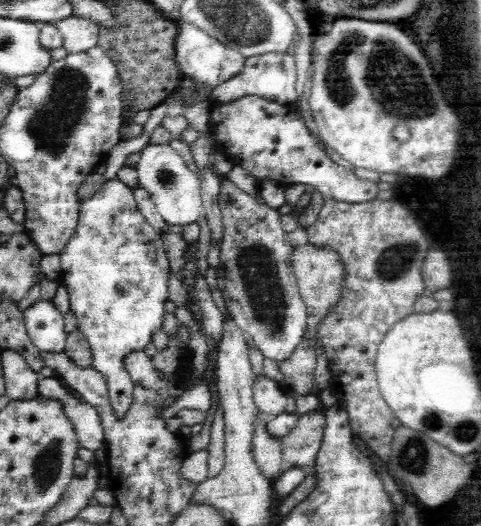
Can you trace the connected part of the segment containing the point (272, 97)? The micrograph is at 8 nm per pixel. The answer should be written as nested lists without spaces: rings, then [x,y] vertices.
[[[267,52],[257,56],[253,54],[253,56],[245,57],[245,62],[237,74],[233,74],[225,82],[213,86],[213,90],[210,92],[210,100],[213,104],[231,102],[237,98],[243,98],[247,94],[253,94],[281,105],[293,105],[297,99],[295,92],[297,77],[295,59],[291,55],[286,52]]]

